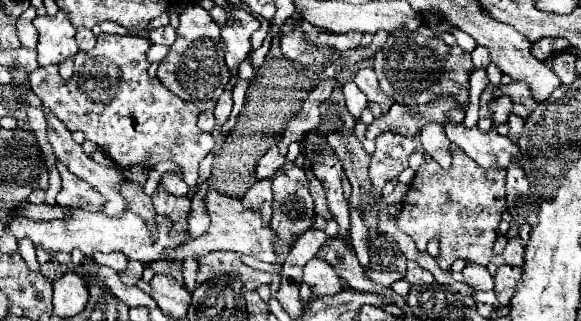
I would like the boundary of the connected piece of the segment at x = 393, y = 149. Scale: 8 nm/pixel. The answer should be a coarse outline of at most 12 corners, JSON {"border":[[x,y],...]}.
{"border":[[393,131],[377,137],[369,179],[379,197],[415,151],[415,139]]}

